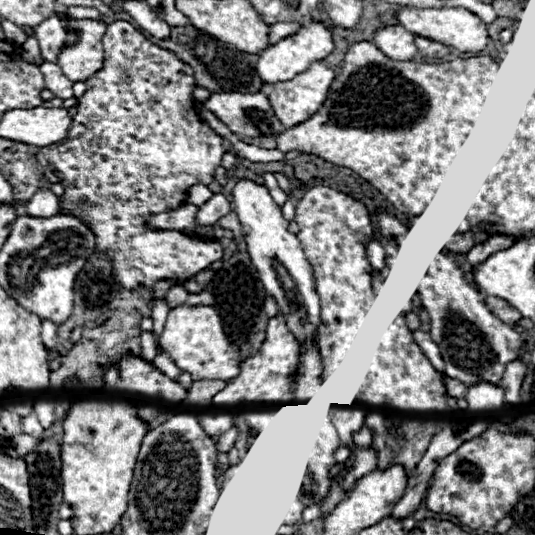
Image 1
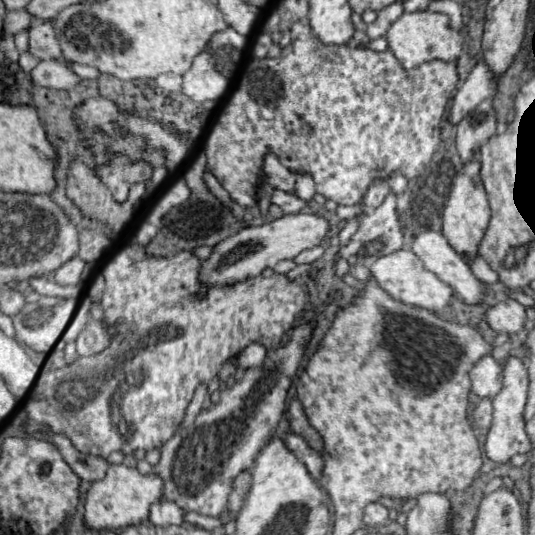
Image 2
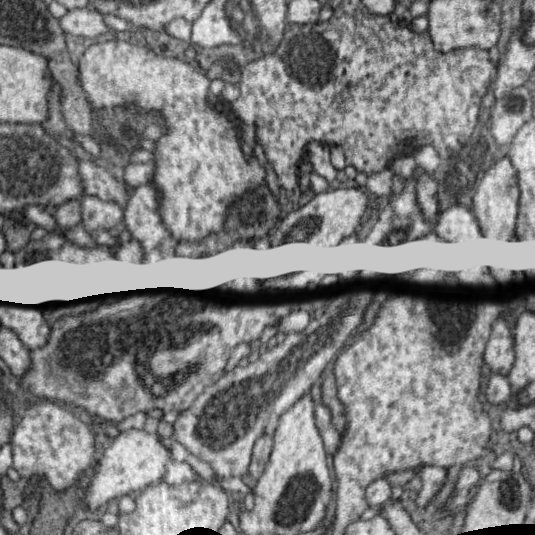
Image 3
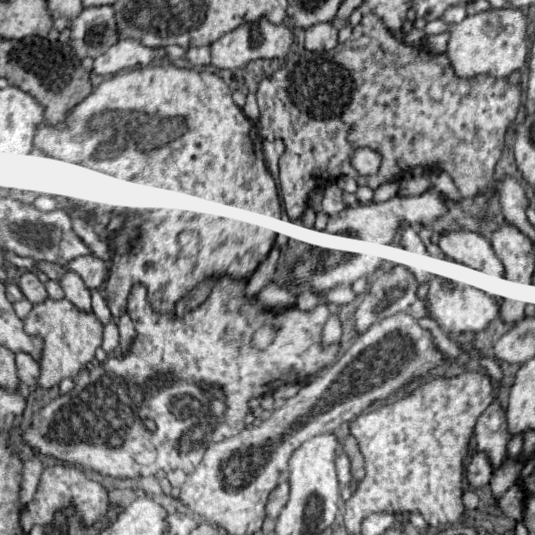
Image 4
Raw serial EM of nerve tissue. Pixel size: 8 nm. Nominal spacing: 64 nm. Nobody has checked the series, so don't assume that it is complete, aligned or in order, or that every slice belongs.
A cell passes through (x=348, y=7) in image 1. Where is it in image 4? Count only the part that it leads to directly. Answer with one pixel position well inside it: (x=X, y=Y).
(x=528, y=339)

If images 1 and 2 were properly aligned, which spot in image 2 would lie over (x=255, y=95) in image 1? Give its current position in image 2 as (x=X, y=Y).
(x=404, y=235)

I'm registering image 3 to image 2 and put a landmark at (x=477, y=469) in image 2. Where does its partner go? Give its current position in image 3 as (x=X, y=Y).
(x=487, y=442)

